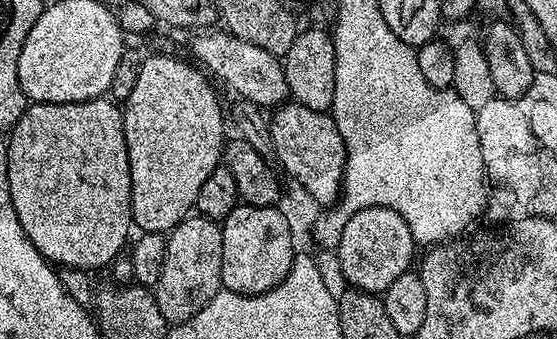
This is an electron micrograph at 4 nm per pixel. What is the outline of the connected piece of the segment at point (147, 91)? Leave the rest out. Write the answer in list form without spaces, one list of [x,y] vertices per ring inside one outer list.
[[[148,55],[141,66],[141,74],[137,74],[133,94],[129,94],[121,108],[131,171],[131,218],[140,233],[166,234],[185,217],[192,215],[197,202],[197,190],[201,190],[205,178],[209,178],[209,174],[220,167],[223,158],[225,108],[219,105],[219,96],[214,86],[206,80],[208,77],[194,63],[191,64],[175,56]]]

